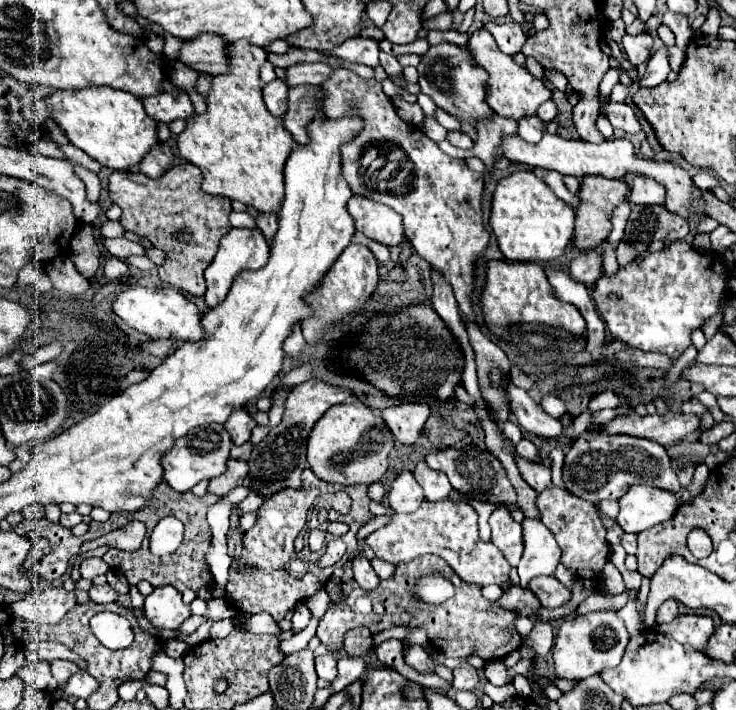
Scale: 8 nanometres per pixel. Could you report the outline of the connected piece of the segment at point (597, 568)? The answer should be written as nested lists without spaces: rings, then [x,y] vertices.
[[[552,486],[538,496],[538,508],[542,512],[542,522],[550,528],[562,550],[560,562],[582,578],[596,578],[608,560],[610,544],[606,542],[606,530],[598,520],[594,504],[588,504],[574,494]]]

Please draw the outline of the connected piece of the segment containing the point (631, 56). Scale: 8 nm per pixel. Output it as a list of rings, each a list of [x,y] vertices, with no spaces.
[[[638,32],[634,36],[626,34],[622,38],[622,46],[628,54],[628,60],[634,64],[634,66],[640,66],[644,64],[648,58],[650,58],[650,48],[652,48],[652,36],[648,32]]]

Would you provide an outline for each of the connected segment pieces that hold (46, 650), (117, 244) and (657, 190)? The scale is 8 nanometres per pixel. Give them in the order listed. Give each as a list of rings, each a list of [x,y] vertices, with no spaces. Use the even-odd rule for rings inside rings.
[[[30,640],[26,644],[26,658],[28,662],[34,662],[34,660],[54,660],[54,658],[66,658],[66,660],[72,660],[76,662],[80,668],[87,666],[86,662],[82,658],[78,658],[68,646],[62,646],[62,644],[56,644],[56,642],[42,642],[42,640]]]
[[[104,238],[102,244],[104,244],[104,248],[106,248],[112,256],[116,256],[116,258],[120,258],[120,260],[126,260],[126,258],[130,258],[130,256],[146,256],[146,250],[144,250],[142,244],[132,242],[132,240],[126,240],[126,238],[112,238],[112,240]]]
[[[636,176],[634,182],[632,182],[632,188],[630,188],[630,196],[628,196],[630,202],[634,204],[660,204],[664,206],[666,202],[666,190],[662,184],[646,178],[646,176]]]

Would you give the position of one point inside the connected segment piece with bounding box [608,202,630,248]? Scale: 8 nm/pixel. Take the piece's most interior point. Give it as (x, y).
(622, 213)

